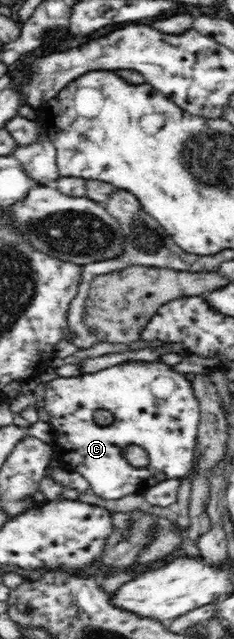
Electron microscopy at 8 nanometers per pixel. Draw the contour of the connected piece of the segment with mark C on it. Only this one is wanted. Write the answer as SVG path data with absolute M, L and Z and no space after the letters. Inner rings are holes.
M157 361L145 362L144 364L141 364L141 362L127 364L127 362L125 362L124 364L113 365L113 367L108 367L107 369L102 369L92 374L81 374L68 378L58 377L46 383L44 403L44 409L50 417L48 423L53 425L52 429L55 431L56 439L54 444L57 449L56 459L59 465L69 472L82 475L87 482L89 482L92 493L95 493L97 497L102 497L103 499L121 499L121 497L125 497L125 495L145 494L145 491L158 483L173 478L181 480L184 477L191 476L193 473L195 459L197 458L197 425L199 423L200 408L197 403L197 398L193 395L193 388L191 387L191 382L189 382L188 375L180 374L171 369L171 366ZM97 409L105 409L113 413L113 422L107 427L99 426L95 423L93 420L93 412L97 411ZM125 445L141 445L143 449L146 449L149 455L148 465L140 468L131 466L121 454L121 449L123 449Z

